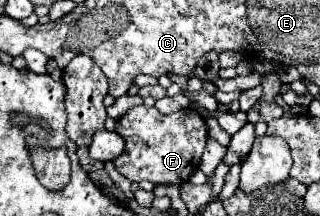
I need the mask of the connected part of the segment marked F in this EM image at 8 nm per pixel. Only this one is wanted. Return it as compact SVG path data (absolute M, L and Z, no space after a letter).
M130 107L120 119L116 119L116 133L124 139L126 147L124 153L112 163L118 173L136 183L142 179L148 179L156 185L186 183L200 165L200 157L206 147L204 117L190 107L172 115L162 115L156 107Z

